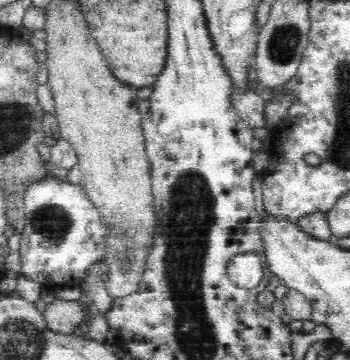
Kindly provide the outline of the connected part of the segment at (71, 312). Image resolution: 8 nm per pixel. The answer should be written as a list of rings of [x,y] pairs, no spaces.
[[[54,299],[42,313],[47,328],[55,334],[69,335],[82,320],[81,305],[77,301]]]

